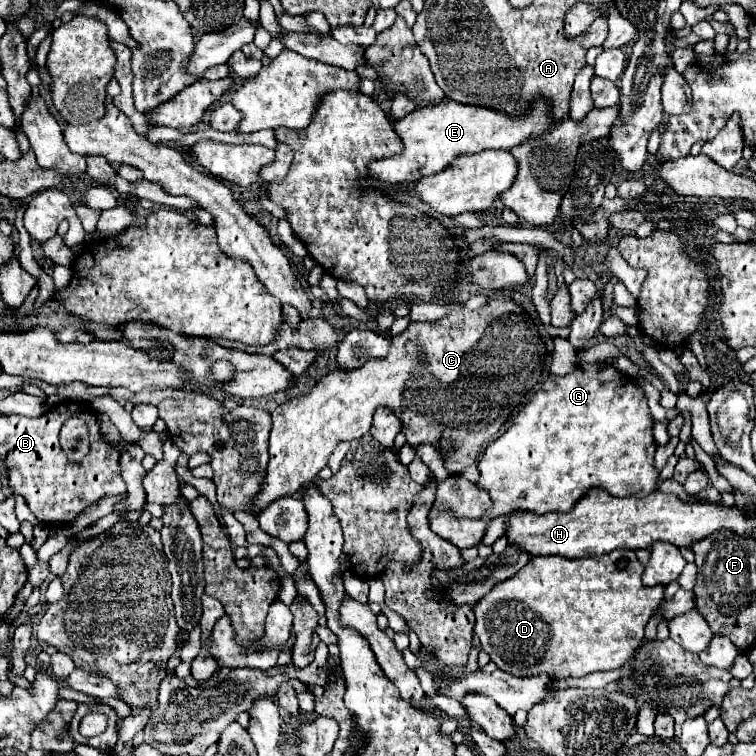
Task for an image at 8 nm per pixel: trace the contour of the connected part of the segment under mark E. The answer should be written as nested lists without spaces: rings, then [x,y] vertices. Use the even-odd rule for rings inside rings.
[[[536,98],[532,102],[530,112],[520,118],[502,114],[498,110],[468,106],[452,100],[444,100],[436,106],[414,110],[412,114],[394,122],[394,130],[404,144],[402,152],[382,158],[378,162],[370,162],[368,174],[372,180],[378,180],[378,182],[406,184],[406,182],[416,182],[424,176],[436,174],[436,170],[444,170],[460,154],[476,154],[488,148],[508,150],[512,146],[522,144],[530,136],[538,136],[546,132],[546,128],[552,124],[548,110],[550,110],[550,104],[542,98]]]

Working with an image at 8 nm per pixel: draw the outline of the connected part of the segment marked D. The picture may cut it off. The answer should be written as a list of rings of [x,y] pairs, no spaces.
[[[614,550],[610,554],[602,554],[602,556],[586,556],[586,558],[564,558],[564,556],[534,556],[528,566],[524,566],[514,578],[504,580],[500,584],[496,584],[486,596],[482,596],[476,604],[474,604],[474,616],[476,616],[476,624],[474,624],[474,634],[480,638],[482,650],[490,656],[490,660],[504,672],[514,674],[514,676],[530,676],[530,674],[538,674],[538,672],[550,672],[556,674],[558,678],[580,678],[580,676],[588,676],[592,672],[598,670],[616,670],[620,668],[624,662],[630,660],[630,656],[634,654],[634,650],[638,648],[638,644],[644,638],[644,626],[648,624],[652,612],[660,606],[660,602],[664,600],[664,586],[652,586],[646,588],[642,586],[642,572],[644,566],[638,562],[634,550]]]

